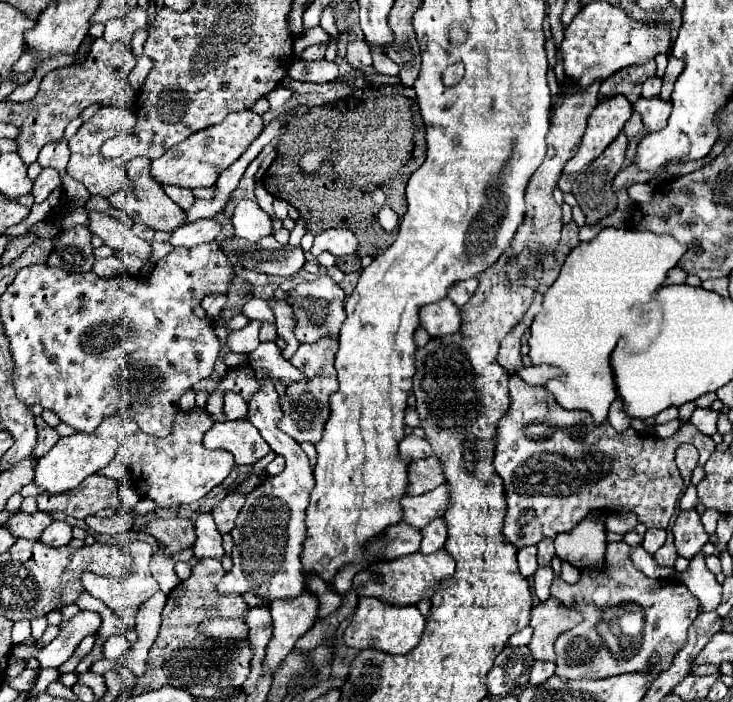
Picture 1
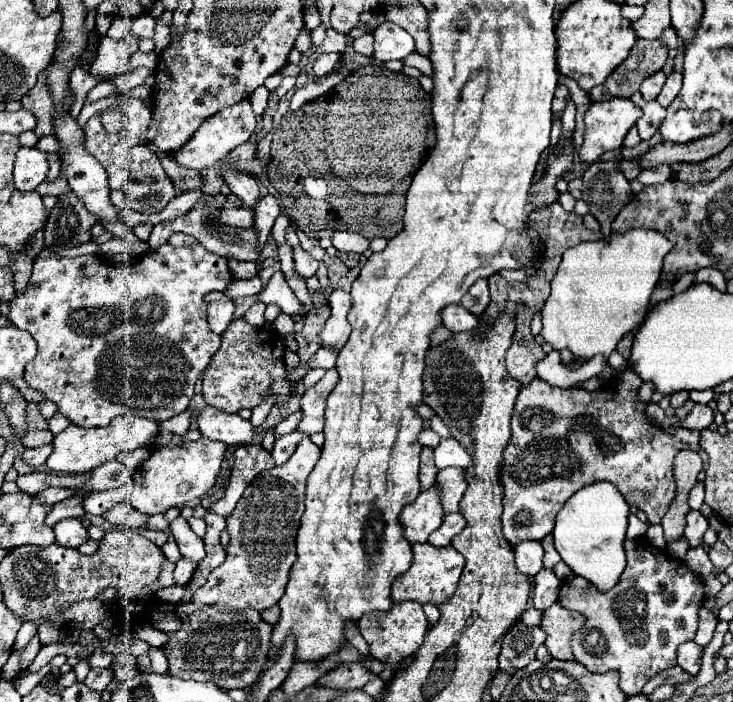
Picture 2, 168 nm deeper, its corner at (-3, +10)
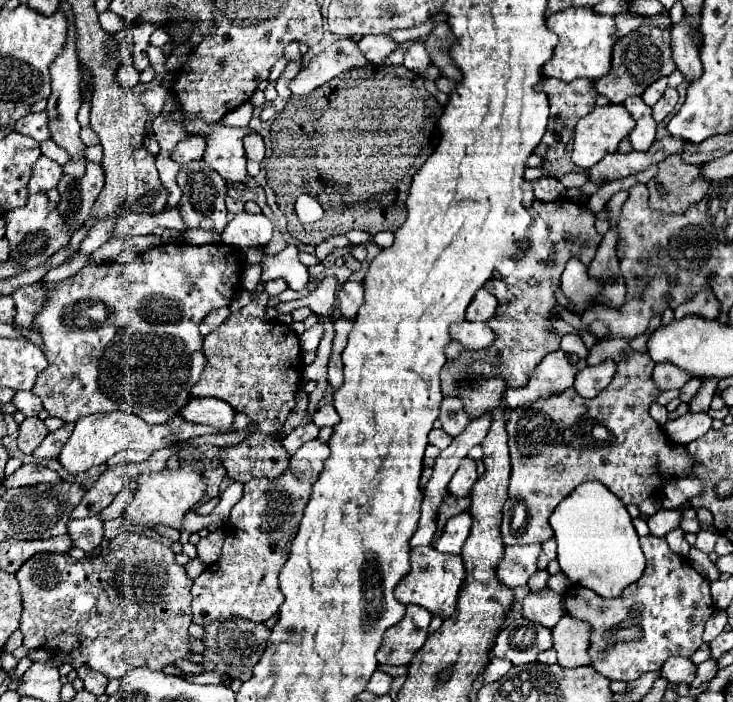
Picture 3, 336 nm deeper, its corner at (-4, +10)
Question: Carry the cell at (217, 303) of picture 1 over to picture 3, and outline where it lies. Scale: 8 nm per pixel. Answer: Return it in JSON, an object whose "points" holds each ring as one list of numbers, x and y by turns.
{"points":[[228,308,212,310,212,312,200,322,200,334,202,334,202,336,208,336,208,334,210,334,212,330,216,330,228,316,230,316,230,310,228,310]]}

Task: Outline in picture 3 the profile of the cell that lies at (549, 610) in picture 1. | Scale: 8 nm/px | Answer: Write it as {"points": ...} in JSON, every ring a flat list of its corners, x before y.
{"points":[[562,616,560,622,552,628,554,650,558,652,558,664,564,668,588,666,588,646,590,646,590,624,576,620,572,616]]}

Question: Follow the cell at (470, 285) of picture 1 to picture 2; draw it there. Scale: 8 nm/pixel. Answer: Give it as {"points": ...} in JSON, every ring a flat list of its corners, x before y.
{"points":[[479,278,479,280,467,290,467,294,463,296,463,302,461,302,461,304,463,304,471,314,479,316,479,314,485,312,485,308,487,308,489,302,491,302,491,300,489,300,489,284,487,284,487,278]]}

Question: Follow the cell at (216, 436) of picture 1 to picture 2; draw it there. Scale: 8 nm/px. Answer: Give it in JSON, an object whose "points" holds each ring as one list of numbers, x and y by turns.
{"points":[[205,406,197,418,199,432,207,440,221,440,229,446,243,446,257,440,257,428,251,420,241,418,239,414,227,414,219,408]]}

